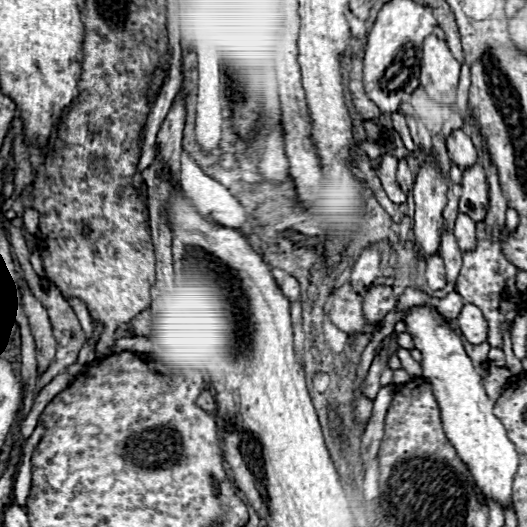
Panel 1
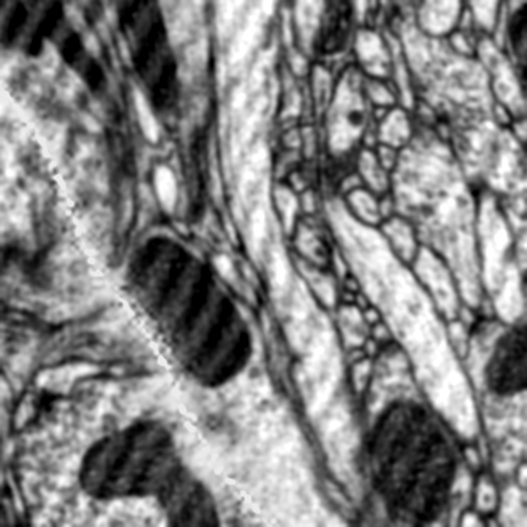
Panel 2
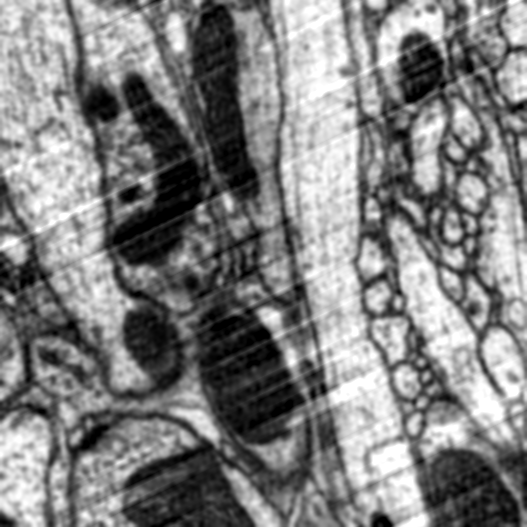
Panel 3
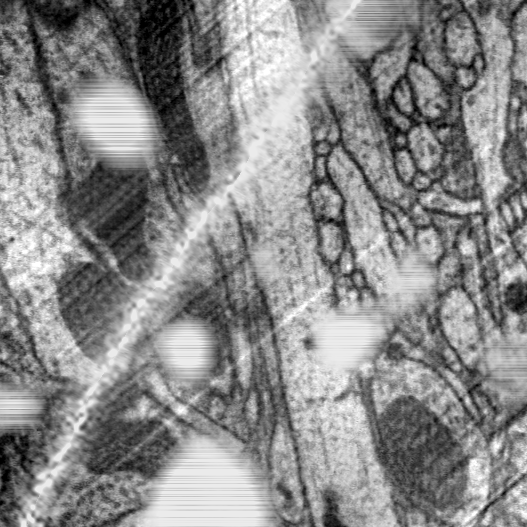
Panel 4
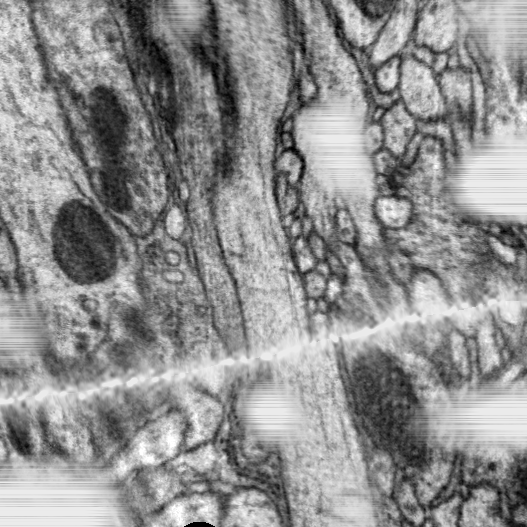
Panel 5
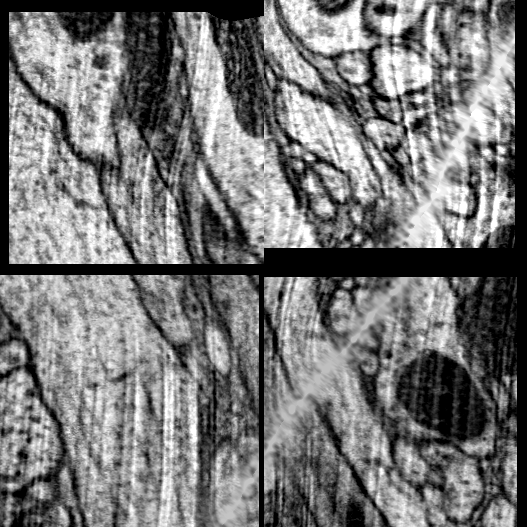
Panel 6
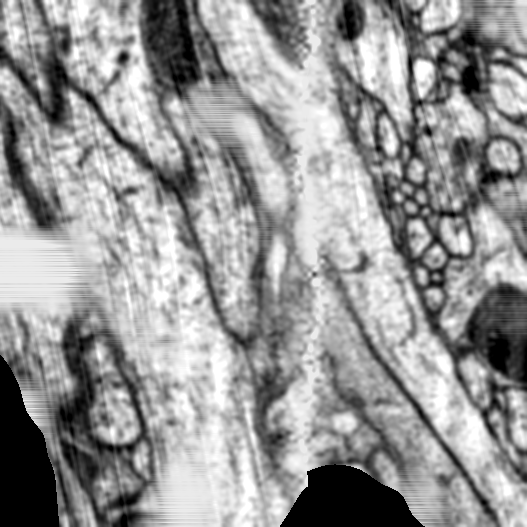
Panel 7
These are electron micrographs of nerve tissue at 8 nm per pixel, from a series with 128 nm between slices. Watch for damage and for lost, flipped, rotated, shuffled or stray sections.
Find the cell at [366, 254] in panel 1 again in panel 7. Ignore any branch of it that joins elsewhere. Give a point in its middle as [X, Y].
[390, 142]

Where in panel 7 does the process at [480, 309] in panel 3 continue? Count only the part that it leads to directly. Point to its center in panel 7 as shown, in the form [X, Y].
[503, 158]

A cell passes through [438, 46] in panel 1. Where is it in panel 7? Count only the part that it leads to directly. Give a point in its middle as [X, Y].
[513, 94]

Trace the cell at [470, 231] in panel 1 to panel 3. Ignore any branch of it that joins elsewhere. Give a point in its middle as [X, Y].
[470, 222]

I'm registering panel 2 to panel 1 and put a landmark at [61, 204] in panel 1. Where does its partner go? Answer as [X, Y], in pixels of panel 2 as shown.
[20, 242]

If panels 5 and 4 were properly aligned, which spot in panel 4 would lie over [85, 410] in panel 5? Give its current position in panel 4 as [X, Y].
[100, 483]

